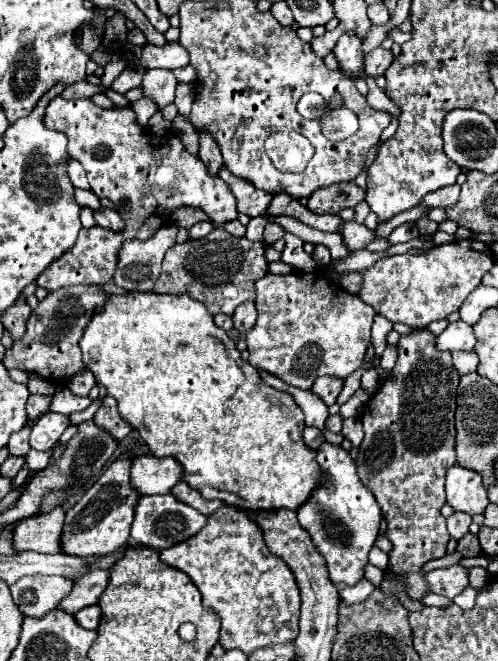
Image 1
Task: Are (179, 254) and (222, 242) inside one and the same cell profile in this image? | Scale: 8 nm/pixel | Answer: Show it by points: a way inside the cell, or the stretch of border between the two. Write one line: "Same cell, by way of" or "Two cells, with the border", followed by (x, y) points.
Same cell, by way of (201, 249)

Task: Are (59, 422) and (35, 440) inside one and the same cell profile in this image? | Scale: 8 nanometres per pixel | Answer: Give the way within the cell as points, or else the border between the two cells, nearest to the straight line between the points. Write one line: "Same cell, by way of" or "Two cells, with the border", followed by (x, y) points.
Same cell, by way of (46, 428)

